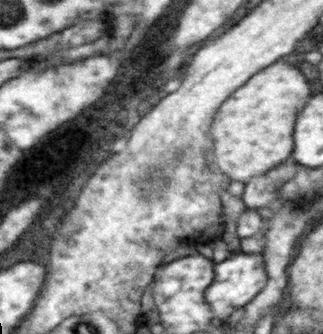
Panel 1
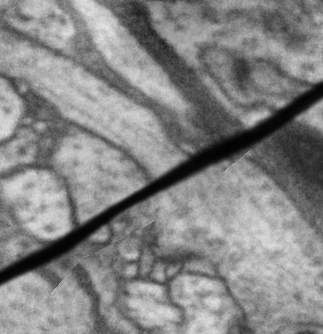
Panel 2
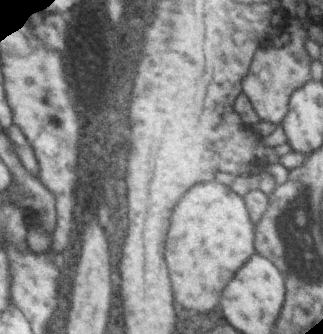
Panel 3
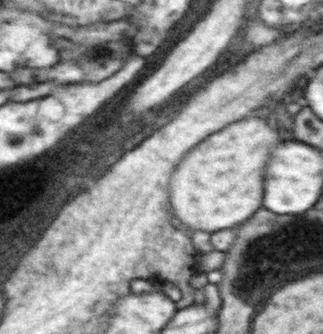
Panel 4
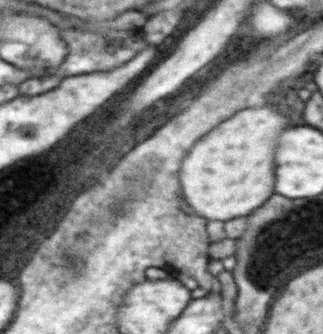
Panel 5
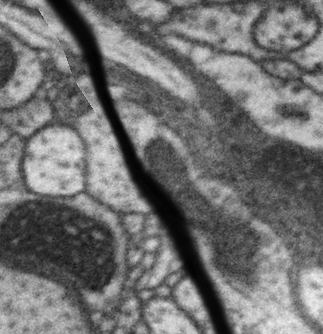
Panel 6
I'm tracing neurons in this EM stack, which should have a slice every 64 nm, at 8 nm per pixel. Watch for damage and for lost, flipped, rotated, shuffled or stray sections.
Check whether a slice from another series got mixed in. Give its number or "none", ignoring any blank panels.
none

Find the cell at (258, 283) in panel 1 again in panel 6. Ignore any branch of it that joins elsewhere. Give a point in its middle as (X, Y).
(176, 331)

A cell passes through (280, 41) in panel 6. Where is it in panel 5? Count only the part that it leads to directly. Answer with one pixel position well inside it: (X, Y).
(27, 40)

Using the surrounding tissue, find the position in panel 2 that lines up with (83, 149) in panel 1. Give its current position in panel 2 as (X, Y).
(284, 155)

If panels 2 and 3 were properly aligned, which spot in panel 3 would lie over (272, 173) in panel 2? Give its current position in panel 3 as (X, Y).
(127, 109)

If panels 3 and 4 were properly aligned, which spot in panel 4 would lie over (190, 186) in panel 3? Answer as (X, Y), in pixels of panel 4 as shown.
(171, 198)

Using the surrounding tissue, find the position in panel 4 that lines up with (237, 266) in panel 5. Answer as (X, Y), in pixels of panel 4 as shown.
(221, 279)

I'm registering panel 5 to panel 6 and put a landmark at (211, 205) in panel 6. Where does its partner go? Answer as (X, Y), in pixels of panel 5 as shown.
(91, 214)

